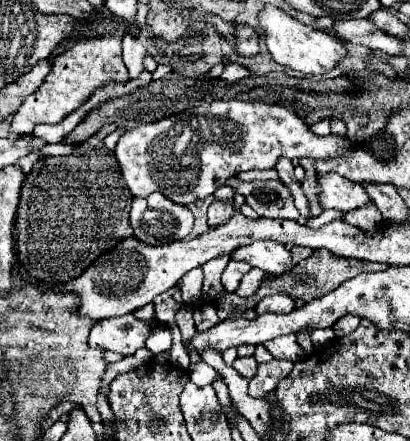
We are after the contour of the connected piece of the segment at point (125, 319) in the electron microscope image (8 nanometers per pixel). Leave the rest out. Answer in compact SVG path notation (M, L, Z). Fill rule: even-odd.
M133 314L101 320L89 332L89 346L131 356L137 348L145 346L145 338L149 336L151 326L155 324L157 320L143 322L137 320Z

